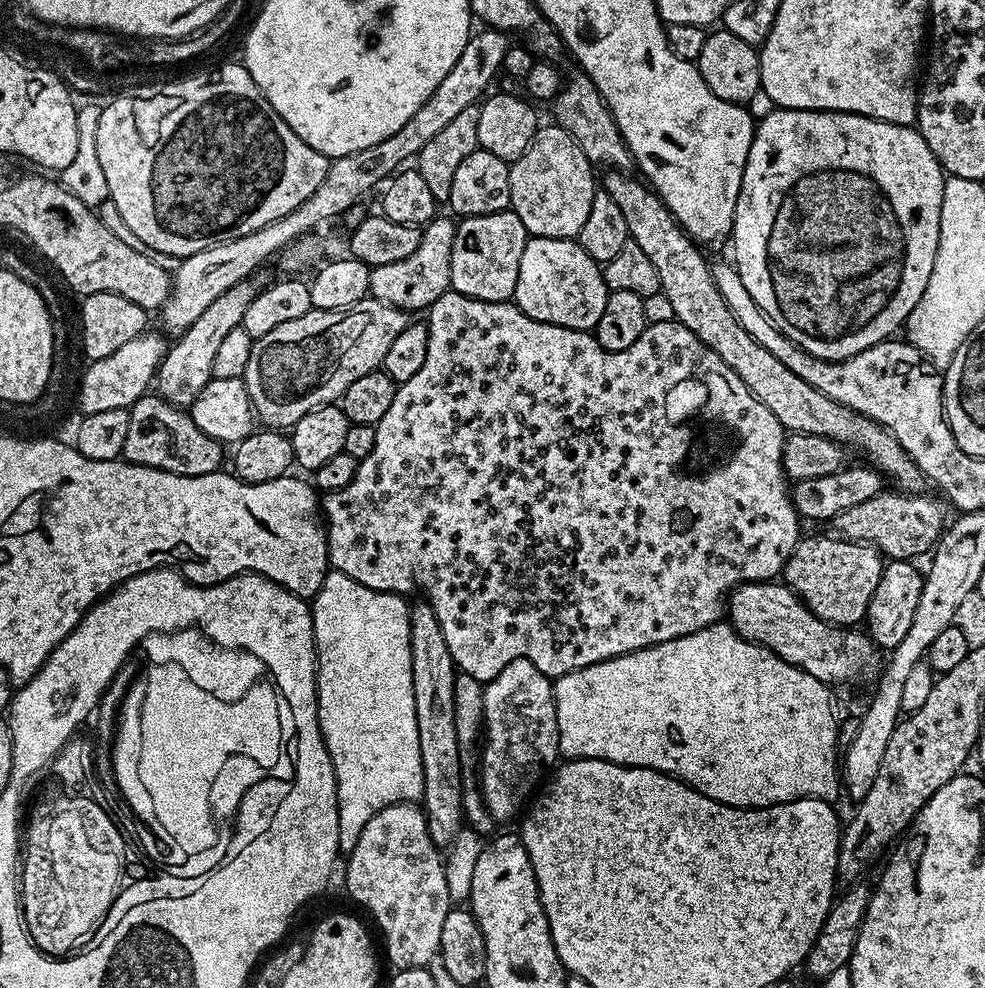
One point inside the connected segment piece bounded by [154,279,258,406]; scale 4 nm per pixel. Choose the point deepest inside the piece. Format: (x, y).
(185, 370)

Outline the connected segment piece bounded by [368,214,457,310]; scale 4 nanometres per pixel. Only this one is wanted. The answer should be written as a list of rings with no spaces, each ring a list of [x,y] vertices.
[[[443,214],[423,225],[420,245],[410,258],[402,258],[402,262],[386,262],[386,266],[378,266],[370,271],[370,286],[368,291],[371,299],[386,302],[392,308],[421,308],[427,310],[443,292],[449,291],[450,254],[456,233],[457,221],[447,220]]]

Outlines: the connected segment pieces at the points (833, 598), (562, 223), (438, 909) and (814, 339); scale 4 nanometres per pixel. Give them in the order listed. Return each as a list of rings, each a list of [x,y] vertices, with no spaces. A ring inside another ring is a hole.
[[[835,534],[805,535],[790,554],[782,573],[783,583],[814,615],[827,624],[856,626],[867,617],[870,598],[878,590],[885,561],[870,544],[855,544]]]
[[[555,126],[537,127],[536,137],[530,142],[527,150],[516,160],[511,161],[508,173],[510,174],[511,211],[522,218],[522,226],[526,226],[529,237],[558,238],[570,240],[579,237],[586,217],[590,215],[590,202],[598,191],[598,180],[592,177],[594,166],[582,154],[578,142],[566,130]]]
[[[415,803],[386,806],[358,834],[358,846],[347,853],[348,865],[344,868],[344,884],[352,891],[352,896],[376,919],[378,927],[384,931],[384,944],[388,947],[388,960],[393,969],[422,968],[437,959],[442,938],[442,922],[453,903],[444,877],[444,860],[438,858],[436,843],[428,833],[428,822],[424,813]]]
[[[778,108],[760,119],[755,125],[752,133],[752,145],[750,146],[750,154],[746,158],[746,166],[742,174],[742,186],[738,194],[738,202],[736,203],[736,213],[734,214],[734,222],[732,223],[732,234],[730,237],[730,245],[732,244],[732,252],[736,273],[742,278],[742,286],[746,286],[746,290],[750,290],[750,298],[754,298],[754,302],[758,302],[758,306],[767,314],[774,322],[774,326],[778,326],[778,330],[782,330],[782,334],[786,334],[786,338],[790,338],[799,348],[806,350],[814,358],[822,358],[823,360],[845,360],[854,354],[858,354],[862,350],[866,350],[875,344],[881,344],[883,340],[889,339],[893,334],[905,327],[908,315],[914,310],[914,306],[918,306],[918,302],[922,298],[922,294],[926,290],[926,282],[930,282],[930,274],[934,270],[934,258],[938,254],[938,242],[940,241],[940,219],[942,218],[942,190],[944,189],[944,181],[946,173],[940,166],[940,159],[930,150],[930,146],[922,138],[922,134],[915,127],[907,124],[891,124],[890,122],[882,122],[875,120],[869,116],[859,116],[853,112],[818,112],[810,108]]]

